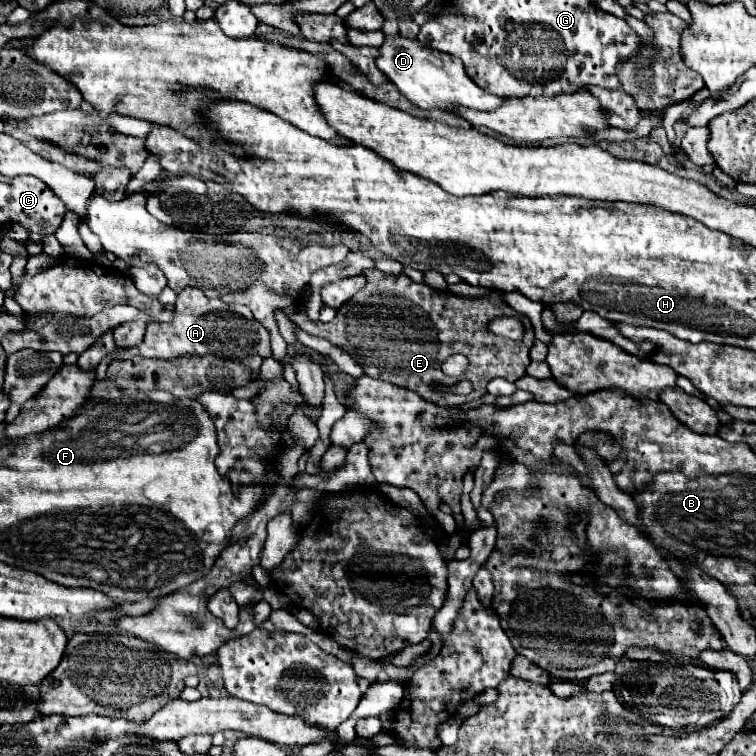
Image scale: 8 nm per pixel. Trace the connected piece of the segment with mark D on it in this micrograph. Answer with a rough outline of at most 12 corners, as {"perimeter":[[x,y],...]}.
{"perimeter":[[386,37],[378,69],[420,109],[494,111],[458,57]]}

